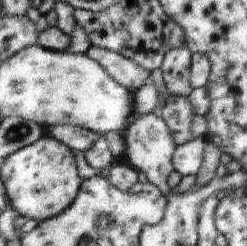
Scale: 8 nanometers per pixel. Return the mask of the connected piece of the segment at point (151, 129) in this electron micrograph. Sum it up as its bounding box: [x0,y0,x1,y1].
[122,113,178,196]

